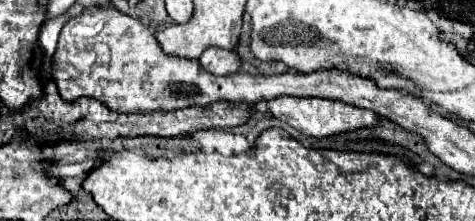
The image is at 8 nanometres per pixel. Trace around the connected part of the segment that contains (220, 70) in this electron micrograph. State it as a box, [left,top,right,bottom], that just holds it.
[200,48,240,74]

